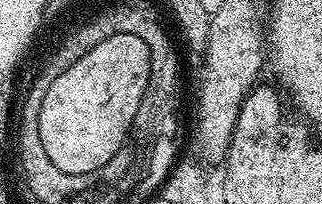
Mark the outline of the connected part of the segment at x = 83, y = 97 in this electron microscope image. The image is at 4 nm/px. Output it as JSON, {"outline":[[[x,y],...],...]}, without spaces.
{"outline":[[[121,33],[96,43],[96,47],[80,55],[72,67],[56,75],[40,107],[40,143],[44,143],[48,159],[52,159],[60,171],[94,175],[98,168],[108,163],[127,144],[126,136],[135,128],[137,107],[148,83],[149,63],[148,46],[140,39],[140,35]]]}

